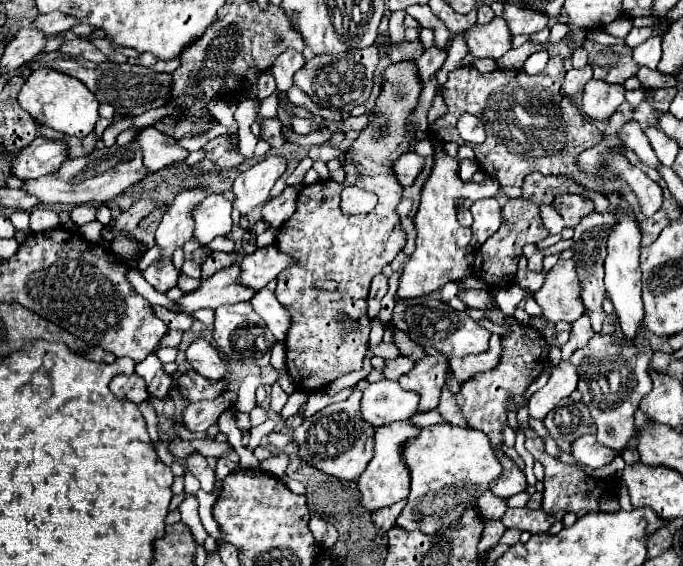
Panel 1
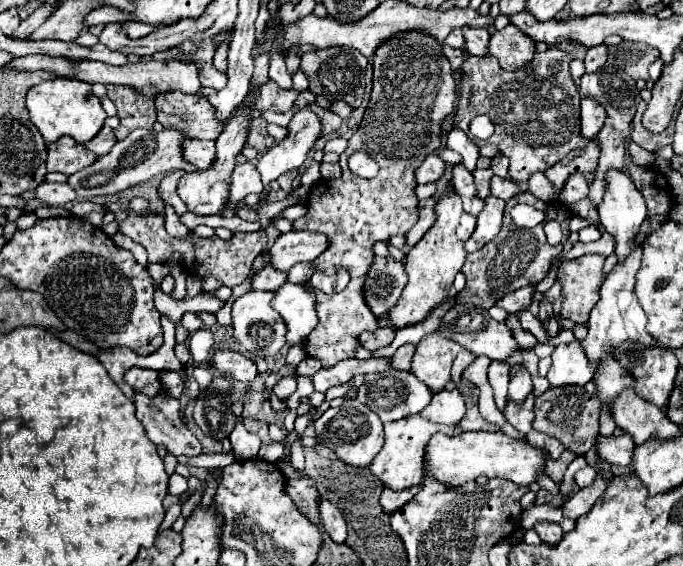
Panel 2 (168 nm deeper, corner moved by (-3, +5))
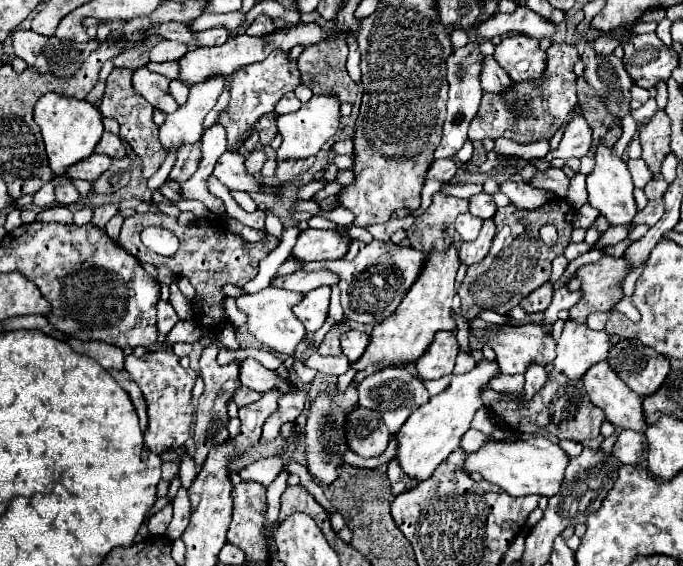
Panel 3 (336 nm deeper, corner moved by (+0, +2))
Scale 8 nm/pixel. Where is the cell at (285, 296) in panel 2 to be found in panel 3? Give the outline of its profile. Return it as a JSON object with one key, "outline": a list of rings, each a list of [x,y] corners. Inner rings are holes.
{"outline":[[[321,286],[315,288],[315,292],[305,294],[303,302],[295,306],[295,316],[305,324],[307,334],[313,334],[325,324],[329,312],[329,296],[331,296],[331,288]]]}

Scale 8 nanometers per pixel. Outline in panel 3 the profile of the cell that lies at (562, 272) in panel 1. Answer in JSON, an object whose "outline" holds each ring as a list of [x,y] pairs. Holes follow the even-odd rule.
{"outline":[[[603,256],[597,264],[585,264],[577,270],[583,298],[569,310],[569,318],[585,322],[593,312],[609,312],[623,298],[621,282],[629,274],[627,258]]]}

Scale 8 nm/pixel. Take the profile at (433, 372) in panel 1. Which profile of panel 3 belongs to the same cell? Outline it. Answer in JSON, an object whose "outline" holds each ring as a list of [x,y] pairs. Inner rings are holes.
{"outline":[[[437,332],[431,348],[427,348],[427,356],[417,360],[415,370],[423,380],[437,380],[453,372],[455,356],[459,352],[459,344],[453,332]]]}

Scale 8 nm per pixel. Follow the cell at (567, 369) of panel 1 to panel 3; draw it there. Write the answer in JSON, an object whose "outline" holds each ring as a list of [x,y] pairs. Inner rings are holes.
{"outline":[[[567,320],[557,342],[557,358],[553,366],[571,378],[581,378],[587,368],[607,360],[611,346],[613,344],[605,330],[595,332],[587,324]]]}

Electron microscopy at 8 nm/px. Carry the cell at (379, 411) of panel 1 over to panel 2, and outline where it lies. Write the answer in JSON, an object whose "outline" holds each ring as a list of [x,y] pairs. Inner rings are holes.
{"outline":[[[390,369],[390,373],[366,375],[362,387],[358,389],[358,401],[368,405],[384,423],[398,421],[402,417],[422,411],[430,403],[430,399],[432,393],[422,381],[418,381],[410,371],[398,371],[398,369]]]}

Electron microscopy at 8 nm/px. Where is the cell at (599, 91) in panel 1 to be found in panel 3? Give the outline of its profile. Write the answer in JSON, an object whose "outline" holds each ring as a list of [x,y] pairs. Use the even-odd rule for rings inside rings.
{"outline":[[[583,116],[575,118],[569,122],[565,134],[563,134],[563,140],[559,142],[559,146],[555,150],[551,150],[547,154],[547,160],[555,160],[555,158],[561,158],[561,160],[569,160],[569,158],[583,158],[589,148],[591,148],[591,128],[589,124],[585,122]]]}

